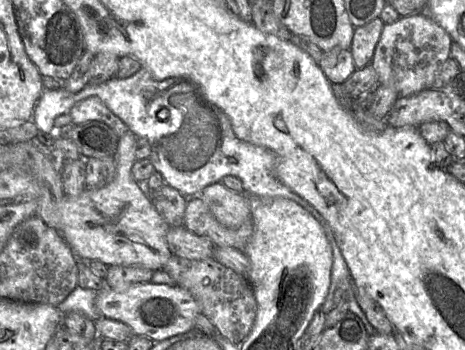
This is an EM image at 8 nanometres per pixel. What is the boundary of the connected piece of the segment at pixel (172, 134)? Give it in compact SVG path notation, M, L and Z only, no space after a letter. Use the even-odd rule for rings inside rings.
M141 67L134 75L119 79L112 77L99 85L87 84L80 92L70 93L63 87L57 90L44 90L37 102L32 121L43 135L56 135L55 119L69 114L71 108L78 102L89 97L99 98L103 104L119 117L136 136L144 138L151 147L149 157L154 170L159 172L164 184L178 190L183 196L201 196L207 186L219 183L226 176L234 176L241 180L242 193L248 196L262 198L283 197L291 199L313 214L315 209L297 193L284 185L275 175L276 157L270 151L249 144L237 138L228 117L203 95L199 86L187 78L171 77L161 81L154 80L148 70Z

